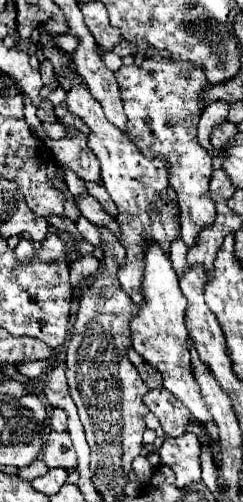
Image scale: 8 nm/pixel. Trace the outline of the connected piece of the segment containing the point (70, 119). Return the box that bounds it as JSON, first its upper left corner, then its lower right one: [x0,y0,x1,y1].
[54,104,90,134]

